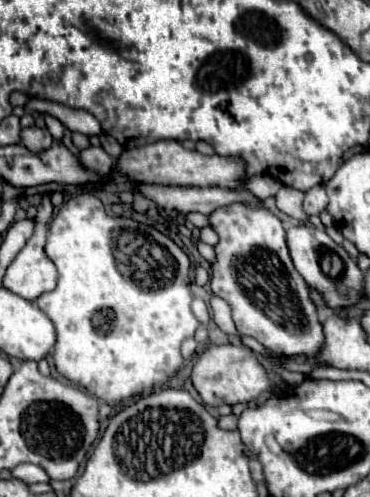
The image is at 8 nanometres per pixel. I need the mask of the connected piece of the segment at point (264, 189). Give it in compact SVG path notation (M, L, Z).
M253 176L253 178L247 178L247 182L243 182L243 188L253 192L257 198L265 200L265 198L275 196L279 192L281 182L271 176Z

